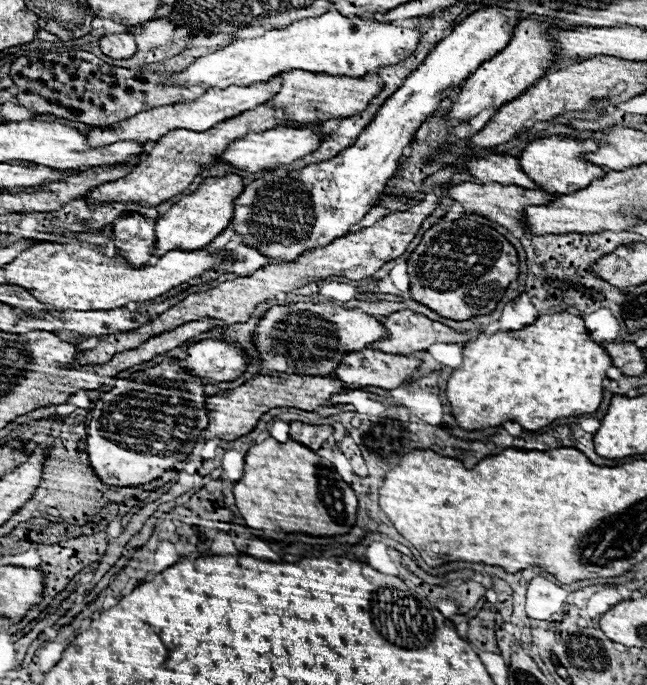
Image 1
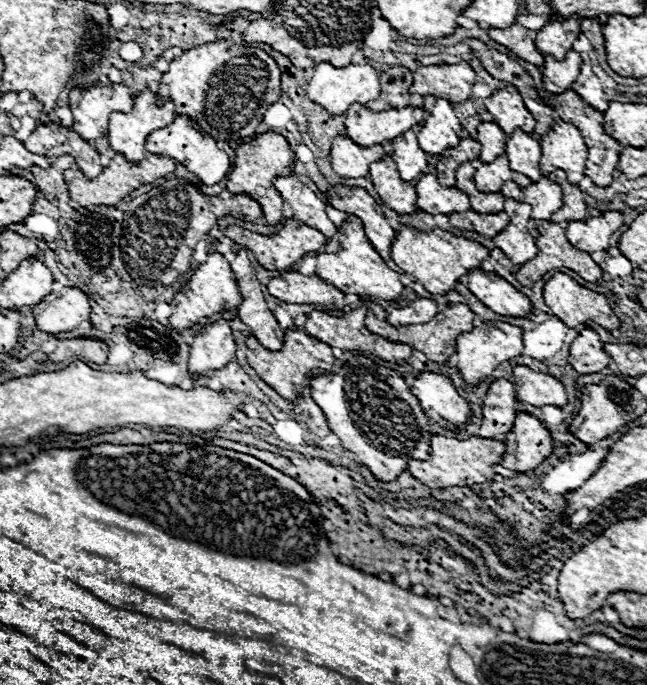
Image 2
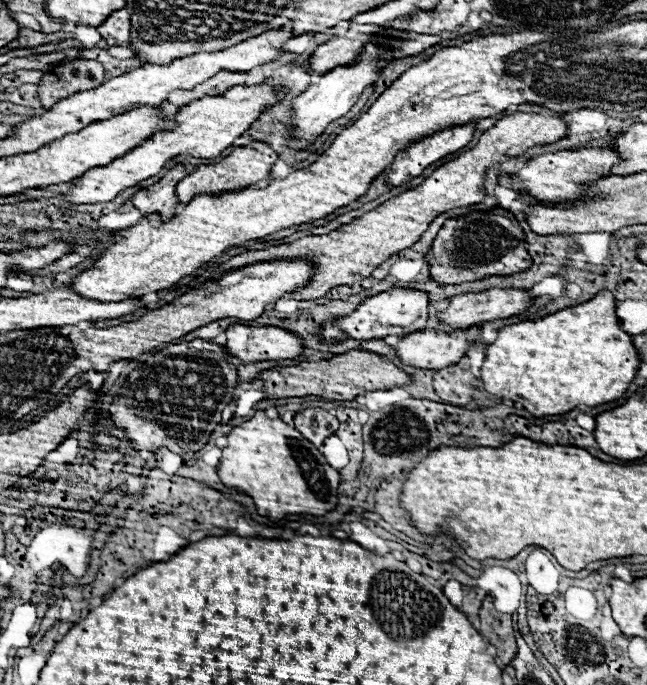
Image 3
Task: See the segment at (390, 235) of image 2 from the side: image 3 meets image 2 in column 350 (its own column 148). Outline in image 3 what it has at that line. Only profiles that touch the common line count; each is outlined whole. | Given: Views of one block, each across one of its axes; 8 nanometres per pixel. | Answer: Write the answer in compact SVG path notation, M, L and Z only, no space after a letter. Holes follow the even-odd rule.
M186 166L172 168L160 182L136 192L132 196L132 204L136 210L146 214L160 214L160 218L168 220L168 216L174 216L178 198L176 198L176 184L188 174Z

